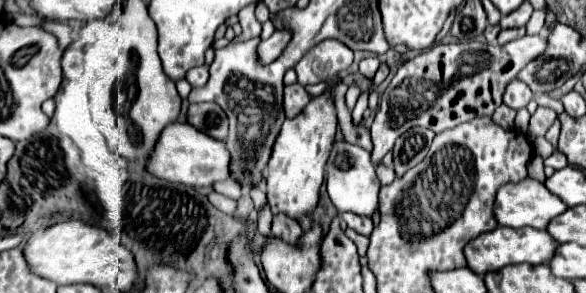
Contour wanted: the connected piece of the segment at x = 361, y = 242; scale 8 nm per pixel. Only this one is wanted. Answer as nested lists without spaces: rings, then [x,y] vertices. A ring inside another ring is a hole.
[[[346,229],[346,235],[356,243],[356,247],[358,247],[358,255],[360,257],[364,257],[366,255],[366,249],[368,249],[368,237],[364,237],[364,235],[360,235],[360,233],[354,233],[354,229]]]

